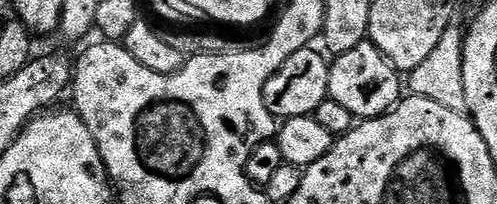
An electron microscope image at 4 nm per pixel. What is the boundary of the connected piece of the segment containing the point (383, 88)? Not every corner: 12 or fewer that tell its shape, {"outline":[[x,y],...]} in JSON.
{"outline":[[371,40],[331,59],[328,97],[353,119],[395,110],[402,74]]}

